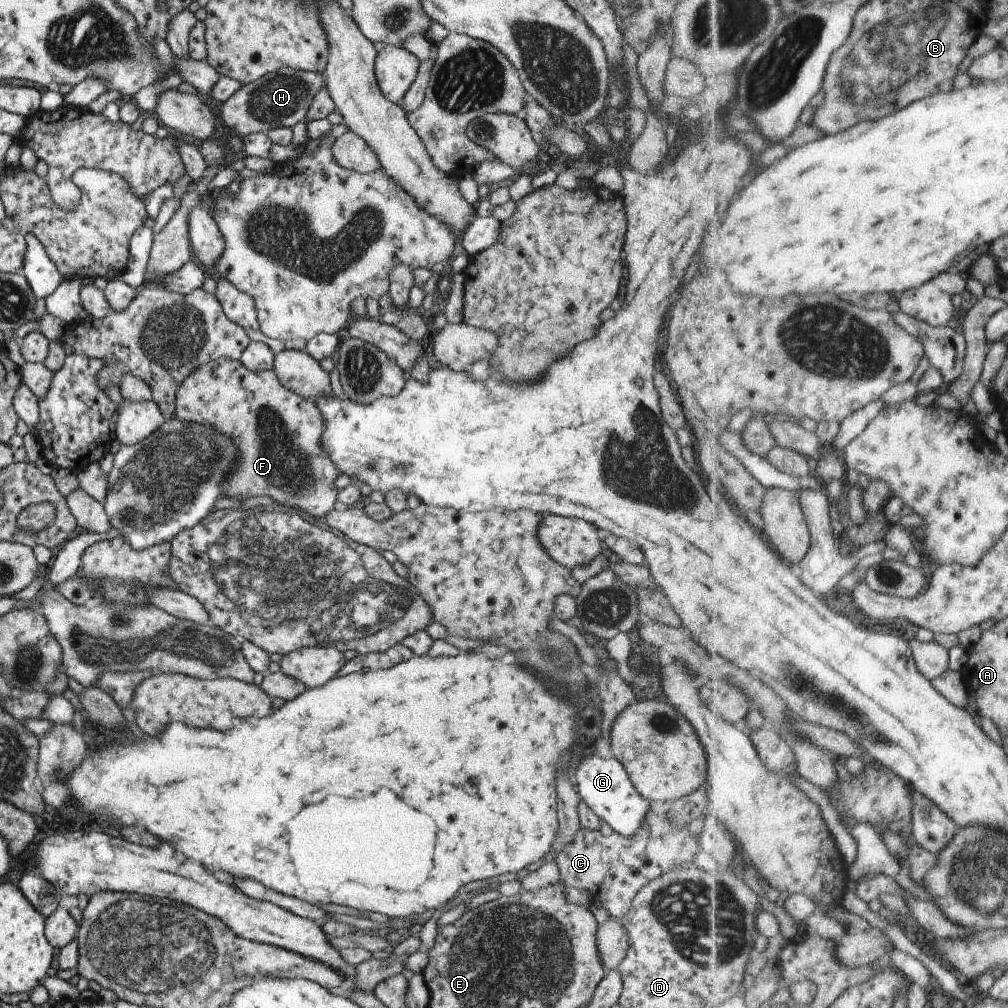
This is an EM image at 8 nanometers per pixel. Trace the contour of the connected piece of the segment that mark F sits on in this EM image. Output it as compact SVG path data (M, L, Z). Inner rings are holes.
M218 358L208 360L195 368L177 388L175 395L175 417L179 422L193 422L197 426L213 428L215 432L231 438L237 448L235 466L221 482L223 498L243 501L257 496L268 496L275 505L297 508L311 518L321 520L338 505L337 491L333 482L340 475L333 462L319 448L319 436L323 432L323 418L314 401L303 398L277 380L272 369L263 371L247 370L238 360Z

